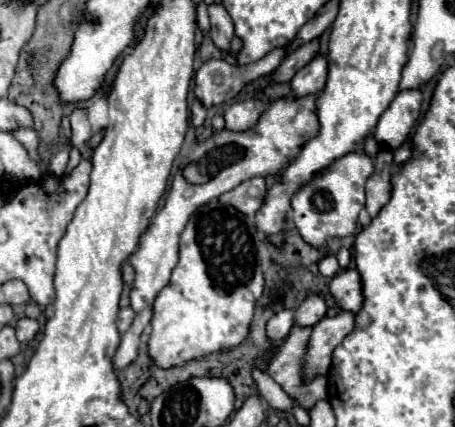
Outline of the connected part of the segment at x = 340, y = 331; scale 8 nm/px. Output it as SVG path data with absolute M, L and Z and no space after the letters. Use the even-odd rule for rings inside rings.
M342 312L334 318L324 316L312 330L308 352L304 356L304 374L328 374L332 350L356 328L356 312Z

